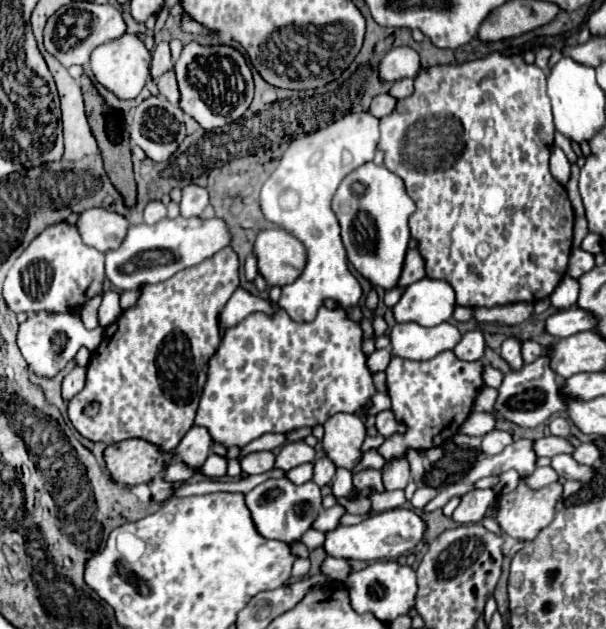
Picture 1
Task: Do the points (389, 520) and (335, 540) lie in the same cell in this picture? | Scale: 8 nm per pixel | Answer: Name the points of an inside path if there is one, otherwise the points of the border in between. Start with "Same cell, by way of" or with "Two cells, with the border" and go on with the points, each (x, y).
Same cell, by way of (363, 532)

